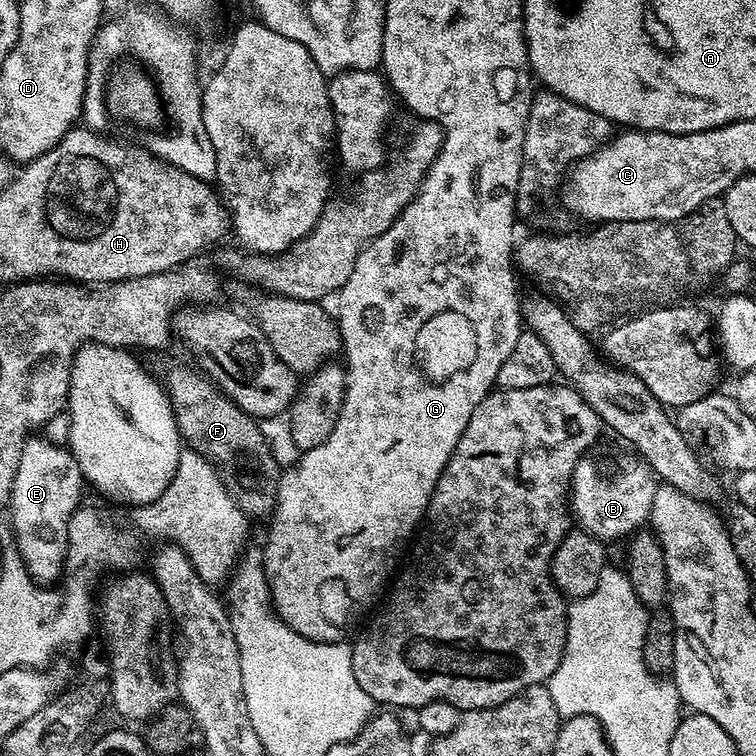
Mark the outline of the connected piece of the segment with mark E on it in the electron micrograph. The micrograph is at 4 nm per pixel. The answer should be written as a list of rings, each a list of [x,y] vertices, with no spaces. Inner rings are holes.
[[[35,436],[24,441],[22,458],[18,458],[18,474],[14,474],[10,501],[10,532],[14,540],[16,536],[14,547],[32,579],[38,584],[52,586],[65,575],[68,519],[75,514],[76,507],[80,504],[80,495],[86,489],[86,481],[78,462],[67,447],[59,448],[58,445]]]

